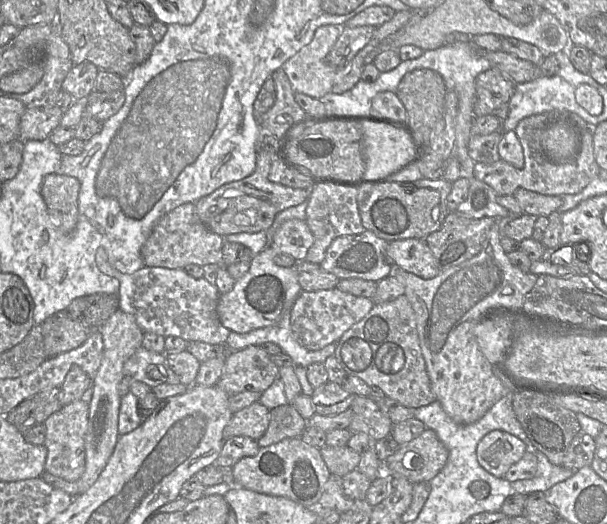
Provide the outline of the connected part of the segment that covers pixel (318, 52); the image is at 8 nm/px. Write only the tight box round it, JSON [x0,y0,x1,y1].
[282,25,350,99]

